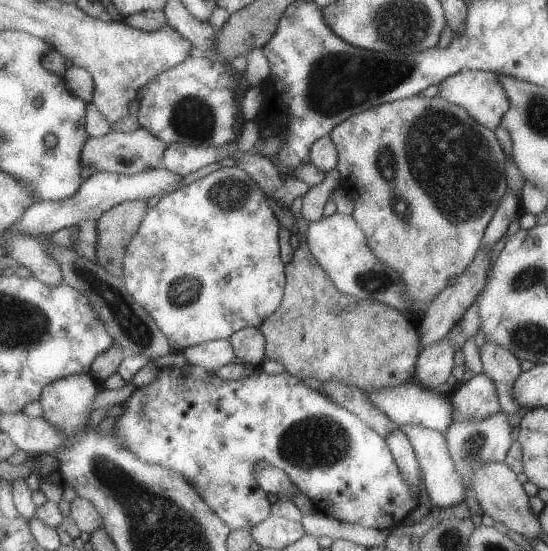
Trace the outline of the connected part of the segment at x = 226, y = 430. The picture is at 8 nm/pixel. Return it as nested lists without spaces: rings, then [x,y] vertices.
[[[186,365],[183,367],[164,367],[154,382],[148,386],[137,387],[133,394],[124,402],[125,411],[118,418],[114,434],[117,436],[117,443],[132,452],[135,452],[142,460],[155,465],[162,465],[180,471],[183,476],[201,492],[204,500],[217,512],[232,530],[246,529],[251,530],[253,526],[264,521],[271,515],[271,504],[267,498],[267,493],[260,488],[254,476],[254,466],[259,463],[271,464],[276,468],[287,472],[292,482],[306,495],[317,508],[318,512],[326,513],[332,518],[342,522],[354,523],[373,529],[388,529],[400,525],[417,508],[418,497],[411,491],[407,482],[402,478],[400,469],[392,456],[387,440],[382,438],[377,432],[374,432],[363,420],[360,420],[356,414],[351,413],[347,408],[334,402],[328,395],[320,390],[313,390],[297,376],[291,375],[288,371],[277,375],[271,375],[264,372],[261,367],[255,367],[252,374],[243,376],[231,381],[224,380],[218,373],[212,372],[207,368]]]

